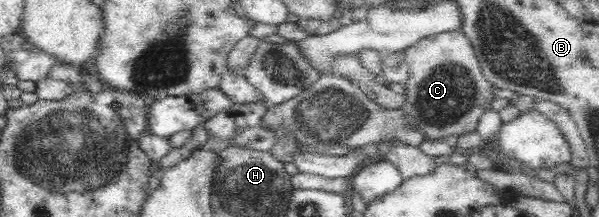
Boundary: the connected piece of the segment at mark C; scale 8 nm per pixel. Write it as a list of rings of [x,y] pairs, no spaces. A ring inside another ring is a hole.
[[[460,30],[426,36],[405,50],[405,58],[410,77],[403,83],[406,89],[406,93],[402,95],[405,102],[398,110],[406,116],[413,130],[418,130],[428,142],[446,140],[450,136],[460,136],[476,131],[478,118],[482,116],[486,108],[491,106],[494,96],[492,95],[493,85],[484,79],[468,37]]]

